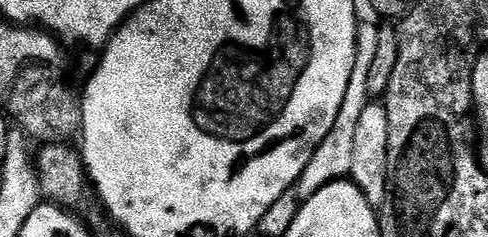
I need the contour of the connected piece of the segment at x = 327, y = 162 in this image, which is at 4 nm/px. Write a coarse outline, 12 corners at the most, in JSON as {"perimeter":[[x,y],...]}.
{"perimeter":[[359,23],[356,66],[328,138],[296,185],[299,201],[350,175],[379,25]]}

